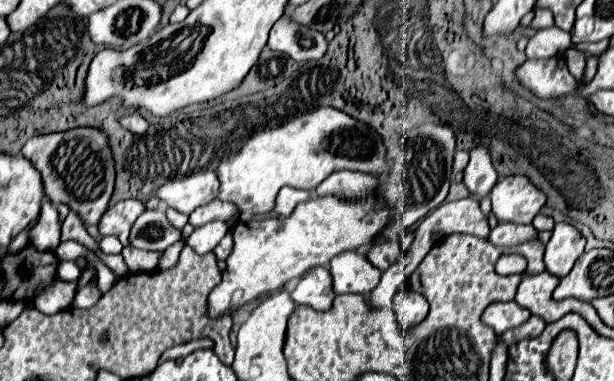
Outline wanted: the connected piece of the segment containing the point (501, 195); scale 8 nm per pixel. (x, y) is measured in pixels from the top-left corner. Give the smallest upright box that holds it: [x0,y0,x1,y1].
[489,175,545,223]

